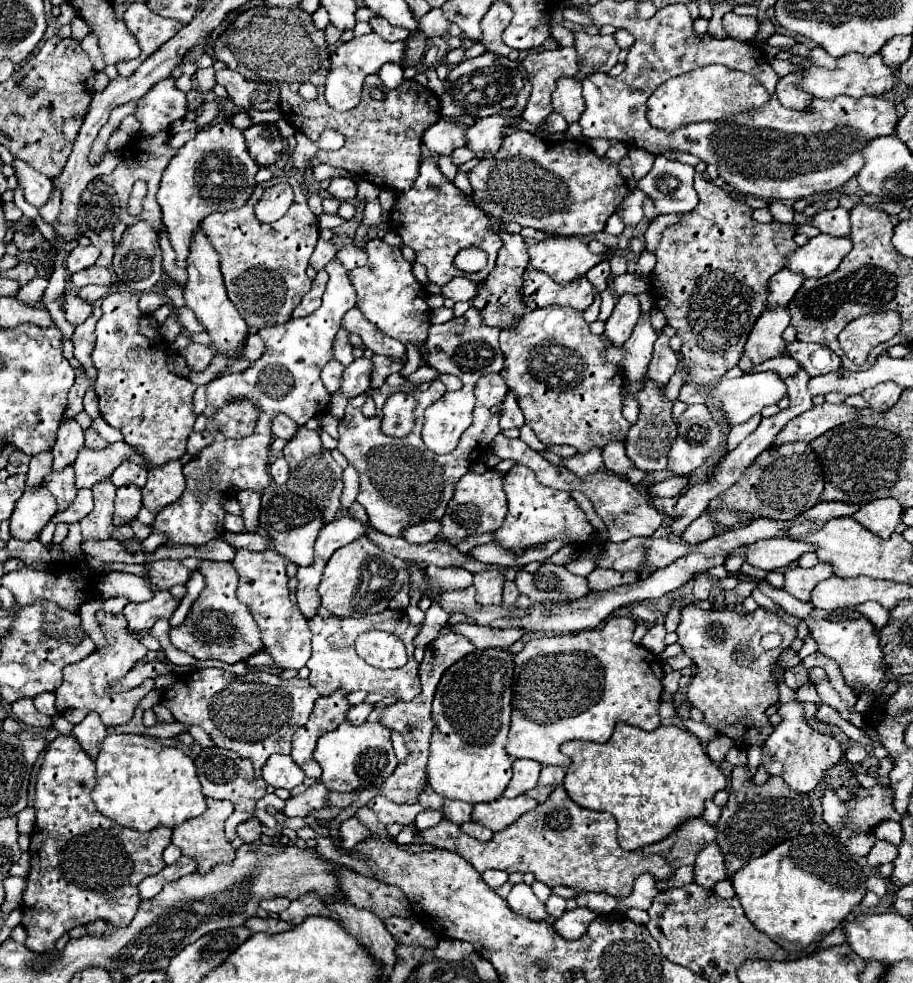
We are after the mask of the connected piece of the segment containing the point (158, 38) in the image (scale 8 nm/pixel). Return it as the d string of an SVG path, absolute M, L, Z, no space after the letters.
M140 2L128 6L124 14L124 22L128 30L134 34L134 38L138 40L142 52L134 60L116 64L120 76L130 76L140 66L140 62L144 62L150 54L154 54L164 42L168 42L182 28L182 22L178 22L176 18L162 18Z

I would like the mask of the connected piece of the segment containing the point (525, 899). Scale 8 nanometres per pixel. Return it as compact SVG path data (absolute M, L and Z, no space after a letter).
M524 882L516 884L510 890L506 902L508 902L510 910L514 910L516 914L524 914L530 920L538 920L540 922L540 920L546 920L546 916L548 916L546 906L534 896L532 888L528 884L524 884Z

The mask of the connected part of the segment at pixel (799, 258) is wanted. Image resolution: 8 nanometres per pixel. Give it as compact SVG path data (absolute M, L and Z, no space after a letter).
M818 234L808 240L806 246L796 250L788 262L786 268L802 272L806 278L820 278L830 274L838 268L840 260L852 250L850 238L834 238L828 234Z

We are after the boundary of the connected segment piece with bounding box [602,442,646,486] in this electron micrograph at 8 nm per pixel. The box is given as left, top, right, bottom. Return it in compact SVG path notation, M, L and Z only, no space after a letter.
M612 442L612 444L608 444L608 446L604 448L602 454L604 454L604 464L606 464L606 470L608 470L608 472L626 478L626 480L628 480L630 484L634 484L634 486L644 482L646 472L638 470L638 468L630 462L630 458L628 458L626 452L624 452L624 444Z

